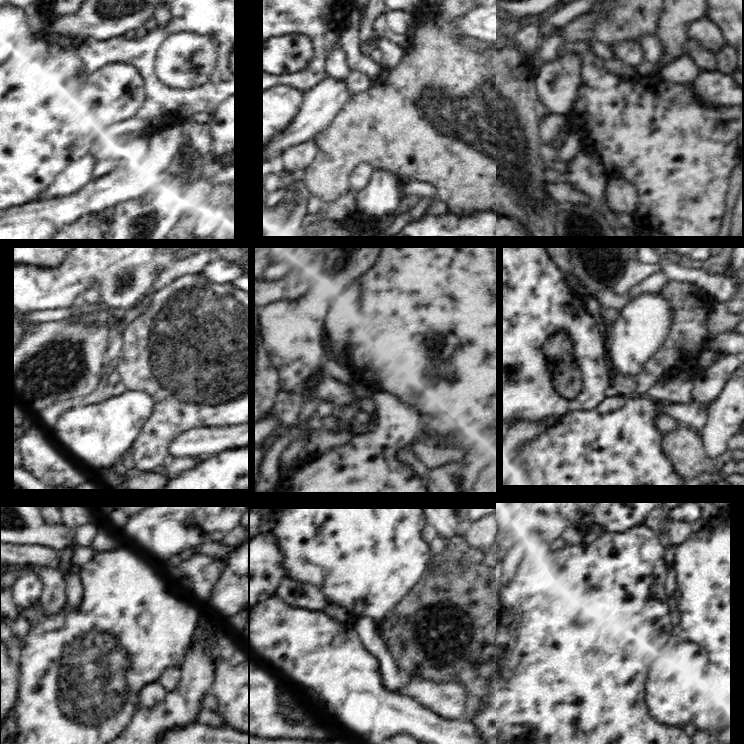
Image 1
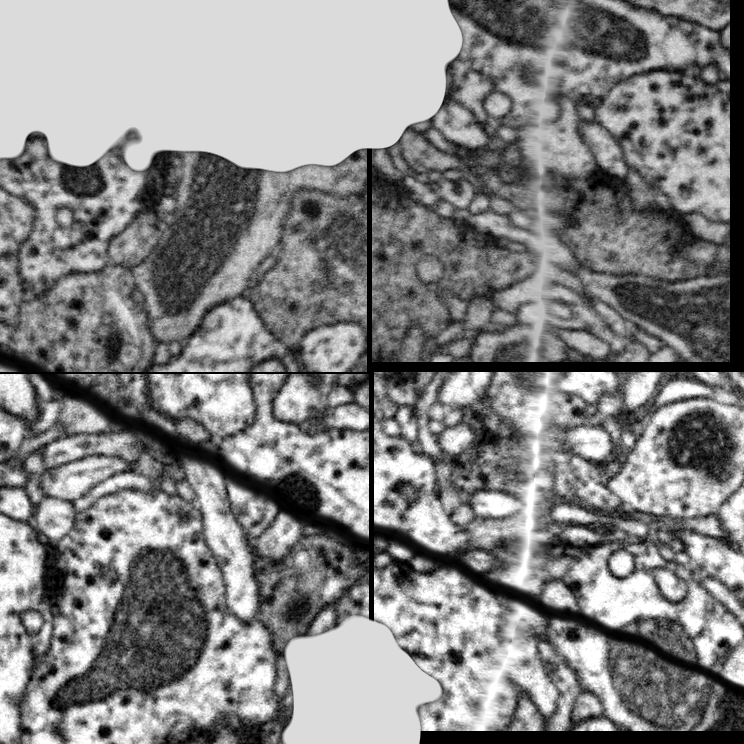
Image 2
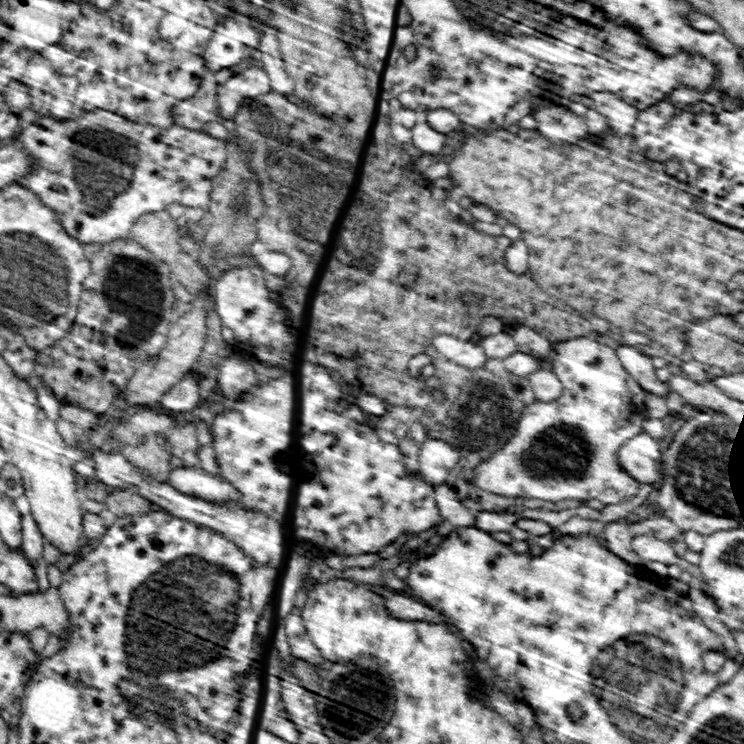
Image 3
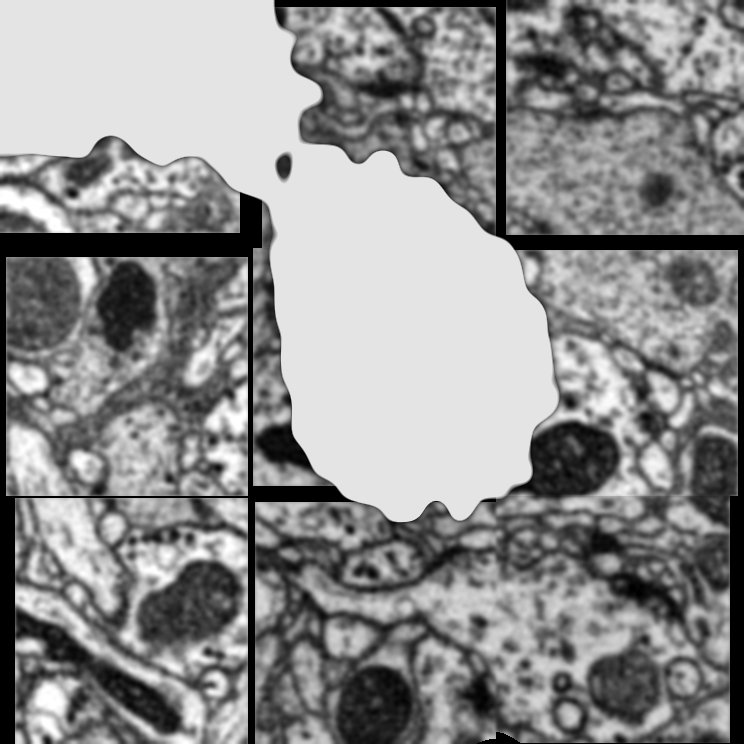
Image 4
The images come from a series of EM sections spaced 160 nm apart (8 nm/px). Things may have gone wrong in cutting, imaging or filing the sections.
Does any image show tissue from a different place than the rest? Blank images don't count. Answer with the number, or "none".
none

